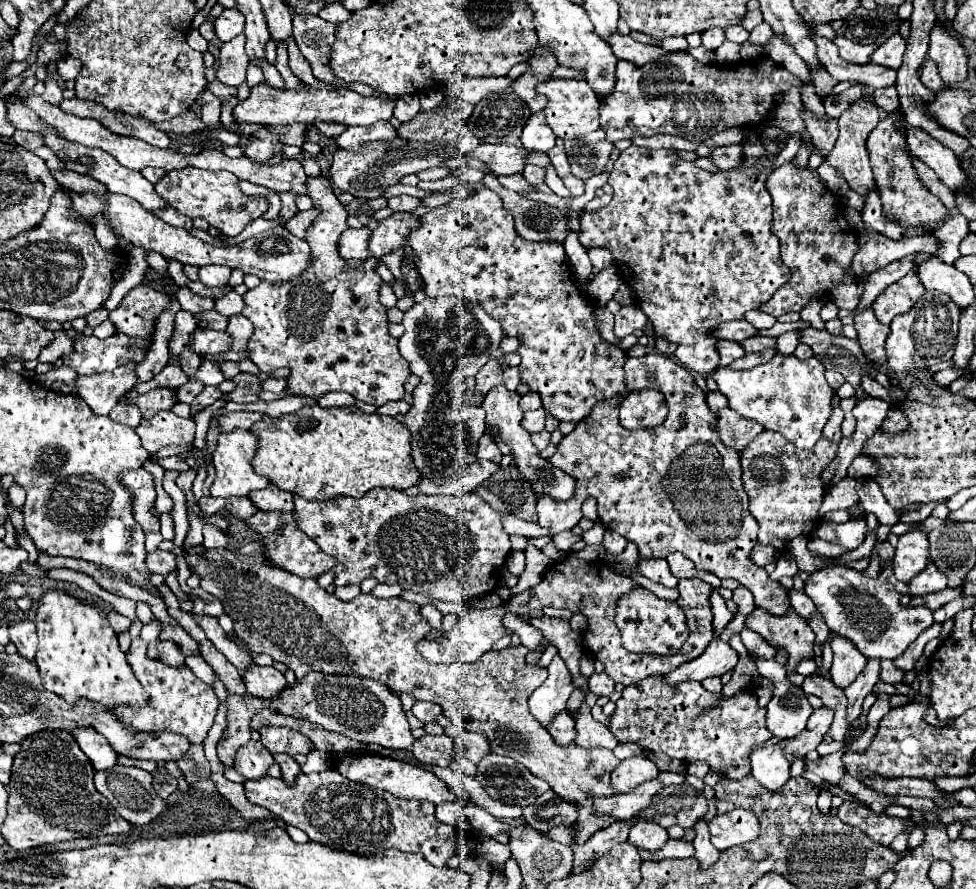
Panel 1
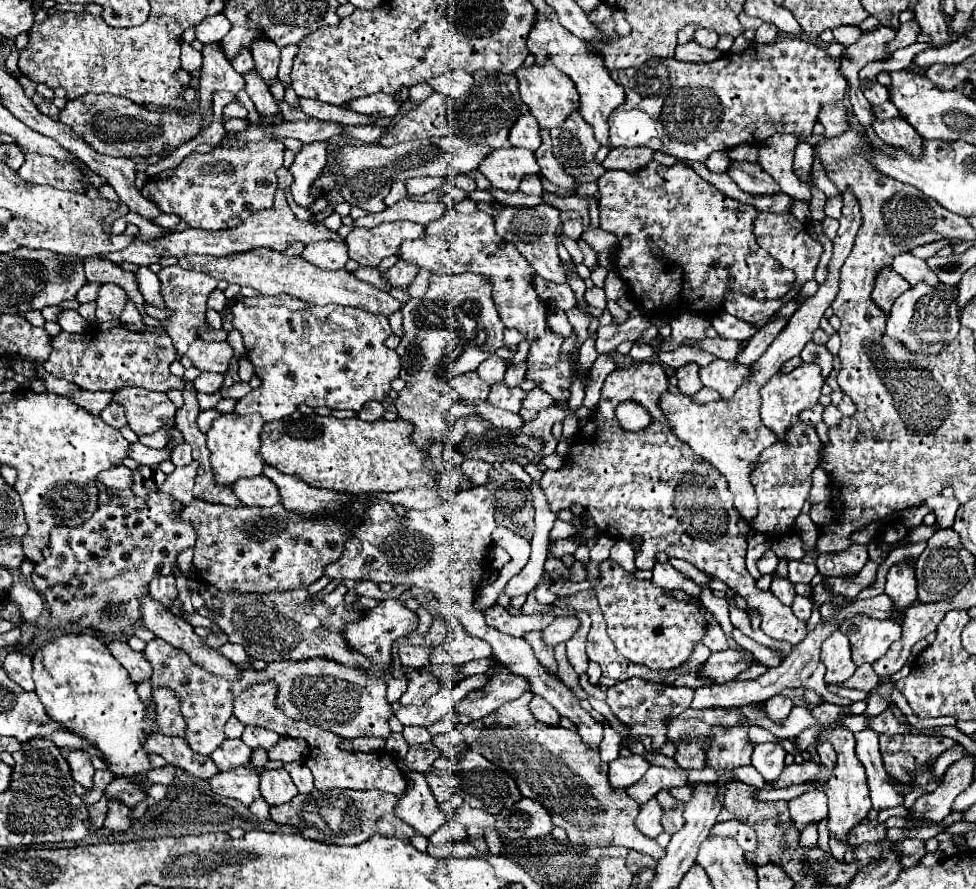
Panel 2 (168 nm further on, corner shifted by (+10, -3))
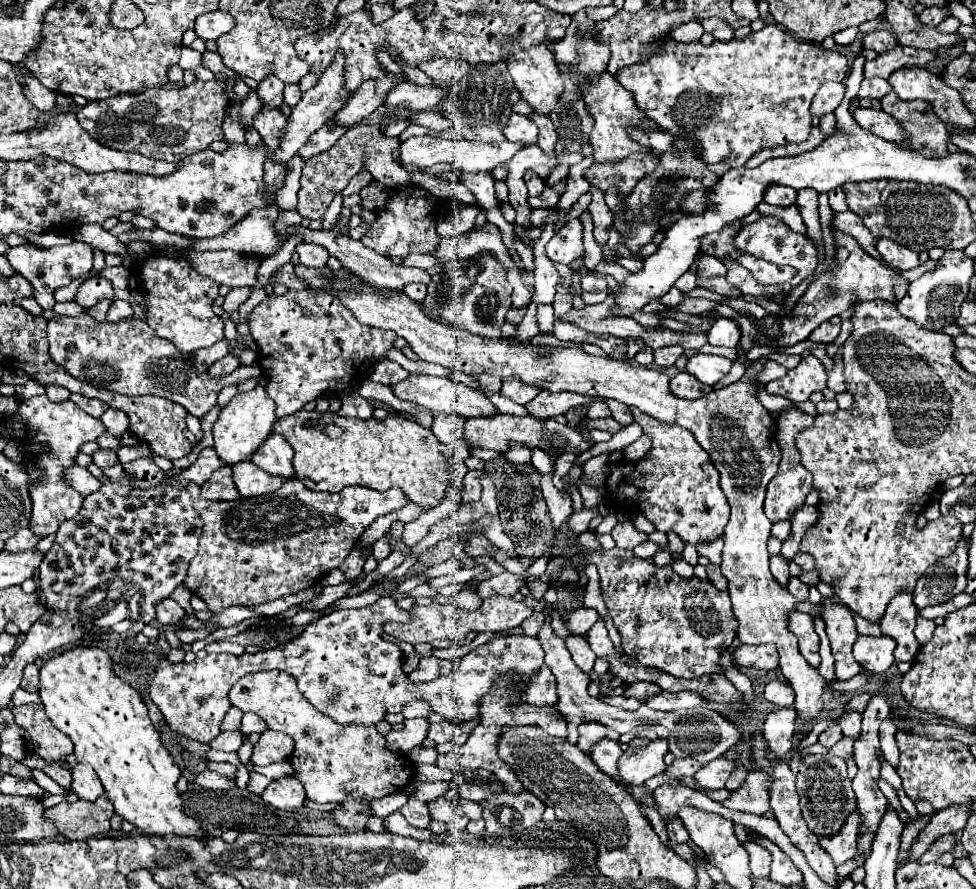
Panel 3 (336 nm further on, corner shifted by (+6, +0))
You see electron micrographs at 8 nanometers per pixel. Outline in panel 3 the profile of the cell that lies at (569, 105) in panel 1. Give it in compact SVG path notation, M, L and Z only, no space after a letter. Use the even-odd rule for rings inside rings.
M534 45L528 49L514 47L514 55L506 61L508 73L512 75L512 81L516 89L520 91L522 99L538 113L538 115L550 115L556 109L556 103L564 91L564 81L560 77L560 69L554 61L554 53L542 45Z

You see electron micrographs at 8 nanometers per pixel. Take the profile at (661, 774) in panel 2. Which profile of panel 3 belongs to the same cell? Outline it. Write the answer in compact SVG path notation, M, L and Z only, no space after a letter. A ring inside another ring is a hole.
M684 757L684 759L676 759L672 765L668 765L664 769L664 775L668 775L670 779L680 779L680 777L692 777L696 771L700 769L700 763L690 759L690 757Z

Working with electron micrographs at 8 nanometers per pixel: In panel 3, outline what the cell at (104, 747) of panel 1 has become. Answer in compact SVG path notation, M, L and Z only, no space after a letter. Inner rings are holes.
M78 763L72 769L74 781L72 781L72 791L84 799L84 801L92 801L98 799L98 795L102 795L102 783L98 779L98 775L94 775L94 769L88 767L86 763Z

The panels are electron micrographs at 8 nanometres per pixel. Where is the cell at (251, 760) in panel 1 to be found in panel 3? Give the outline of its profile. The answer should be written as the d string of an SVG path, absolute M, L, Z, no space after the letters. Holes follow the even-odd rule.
M222 731L214 743L210 743L216 751L238 751L242 747L242 733L240 731Z

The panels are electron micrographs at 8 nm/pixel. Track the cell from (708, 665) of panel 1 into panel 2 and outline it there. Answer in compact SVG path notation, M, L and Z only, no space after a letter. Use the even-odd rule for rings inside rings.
M724 650L710 654L708 662L702 666L702 674L718 684L734 680L740 672L750 668L754 662L752 654L742 654L740 650Z

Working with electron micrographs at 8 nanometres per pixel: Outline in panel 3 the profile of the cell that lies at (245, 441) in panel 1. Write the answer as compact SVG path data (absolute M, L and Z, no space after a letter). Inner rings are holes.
M256 385L248 393L238 393L228 407L220 411L218 421L214 423L214 449L222 463L226 465L236 465L240 461L252 459L252 455L260 449L260 445L270 437L272 427L276 421L276 405L274 401L266 395L266 390L262 385Z

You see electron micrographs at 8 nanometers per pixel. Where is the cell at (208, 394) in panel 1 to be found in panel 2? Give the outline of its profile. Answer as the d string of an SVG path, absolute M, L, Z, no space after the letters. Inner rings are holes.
M202 372L192 384L198 392L204 392L204 394L214 394L224 382L224 376L222 374L212 374L212 372Z

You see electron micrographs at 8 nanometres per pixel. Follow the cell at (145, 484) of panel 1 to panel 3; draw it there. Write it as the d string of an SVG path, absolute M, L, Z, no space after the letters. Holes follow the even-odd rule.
M100 449L100 451L96 451L92 457L94 457L94 463L96 463L100 469L114 467L114 465L120 463L120 461L118 461L118 455L116 455L114 451L110 451L110 449Z

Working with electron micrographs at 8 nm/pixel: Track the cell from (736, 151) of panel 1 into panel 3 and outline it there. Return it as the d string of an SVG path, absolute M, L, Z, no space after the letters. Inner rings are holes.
M768 185L764 191L764 201L770 205L778 205L778 207L788 207L796 203L796 191L792 187L784 187L784 185Z

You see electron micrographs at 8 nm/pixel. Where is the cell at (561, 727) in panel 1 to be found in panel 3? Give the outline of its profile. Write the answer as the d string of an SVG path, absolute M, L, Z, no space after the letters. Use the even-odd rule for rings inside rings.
M546 665L542 667L542 671L538 671L534 681L530 681L530 687L526 689L524 701L532 707L548 707L548 709L556 707L556 703L558 703L556 679Z

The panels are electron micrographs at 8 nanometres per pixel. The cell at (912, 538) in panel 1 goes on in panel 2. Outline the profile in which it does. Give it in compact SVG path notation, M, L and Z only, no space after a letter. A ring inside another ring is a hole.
M900 562L890 568L886 576L886 590L884 590L892 604L894 604L894 620L902 620L904 612L910 604L916 602L916 578L914 568L910 568L906 562Z

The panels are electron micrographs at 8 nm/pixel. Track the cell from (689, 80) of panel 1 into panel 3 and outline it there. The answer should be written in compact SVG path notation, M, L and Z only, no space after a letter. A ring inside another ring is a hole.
M768 23L762 31L750 33L744 39L714 41L708 47L702 43L680 45L672 41L664 55L654 55L654 59L636 63L634 67L624 67L616 73L616 77L626 89L630 89L638 109L642 109L642 113L658 127L656 131L642 131L630 127L630 139L656 155L678 155L680 149L676 147L676 139L686 137L688 141L698 145L698 157L702 161L722 161L730 167L742 167L758 149L786 143L802 143L810 137L810 103L824 83L842 83L848 77L848 59L840 51L828 51L818 43L802 41L780 25Z

